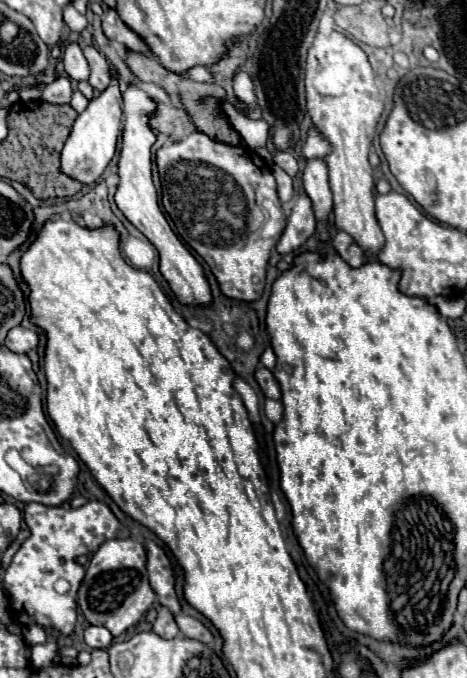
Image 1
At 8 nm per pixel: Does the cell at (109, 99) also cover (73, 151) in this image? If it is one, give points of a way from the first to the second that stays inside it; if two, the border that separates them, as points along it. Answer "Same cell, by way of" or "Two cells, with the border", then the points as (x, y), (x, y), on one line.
Same cell, by way of (94, 124)

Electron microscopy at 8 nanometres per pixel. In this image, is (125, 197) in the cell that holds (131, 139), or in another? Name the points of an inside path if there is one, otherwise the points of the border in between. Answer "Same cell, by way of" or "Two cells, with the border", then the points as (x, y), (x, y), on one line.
Same cell, by way of (127, 168)

